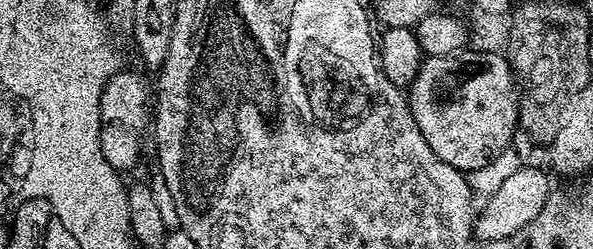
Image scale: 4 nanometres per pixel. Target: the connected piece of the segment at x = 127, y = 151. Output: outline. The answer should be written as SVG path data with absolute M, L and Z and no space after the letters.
M118 70L100 95L100 150L103 151L103 157L114 170L120 173L127 172L127 169L133 168L141 153L141 139L143 133L148 130L151 123L151 85L137 71Z

